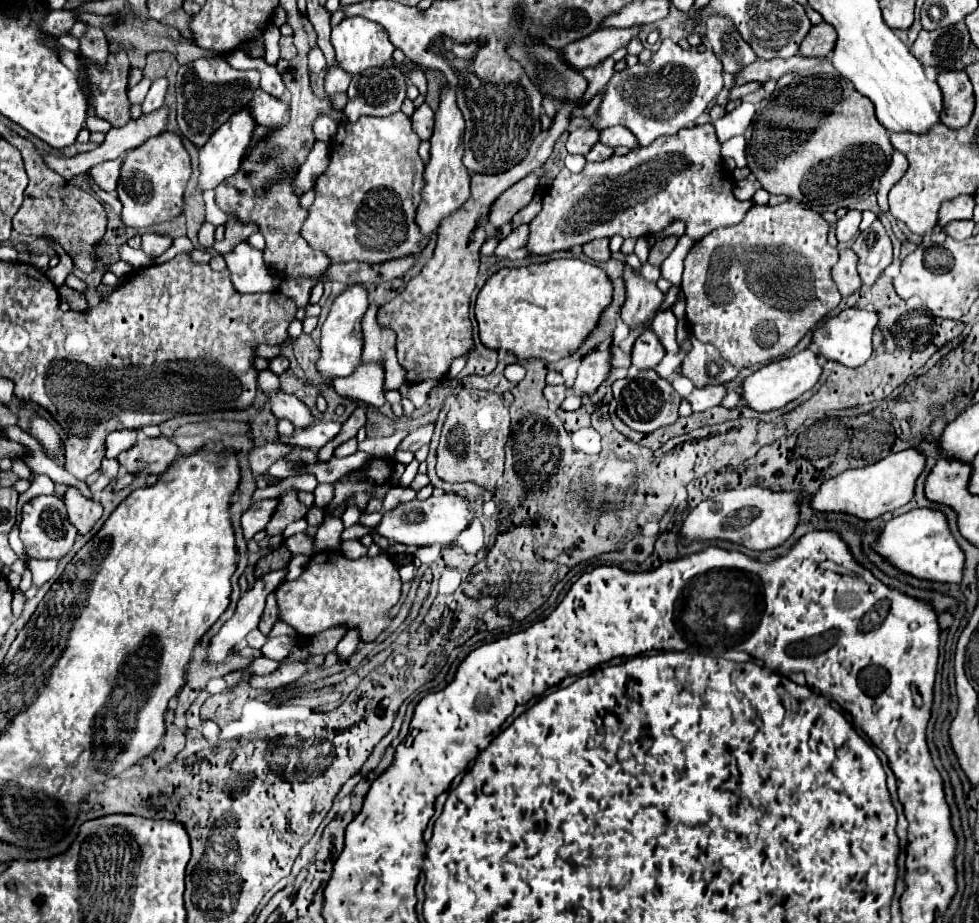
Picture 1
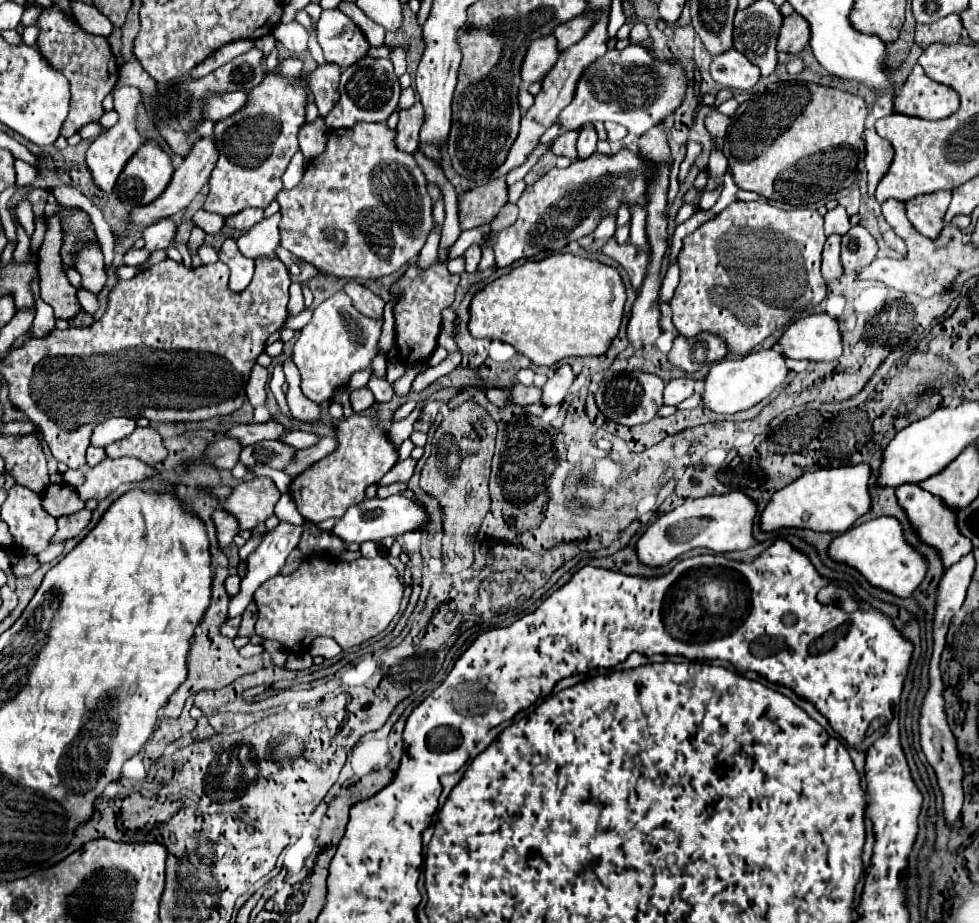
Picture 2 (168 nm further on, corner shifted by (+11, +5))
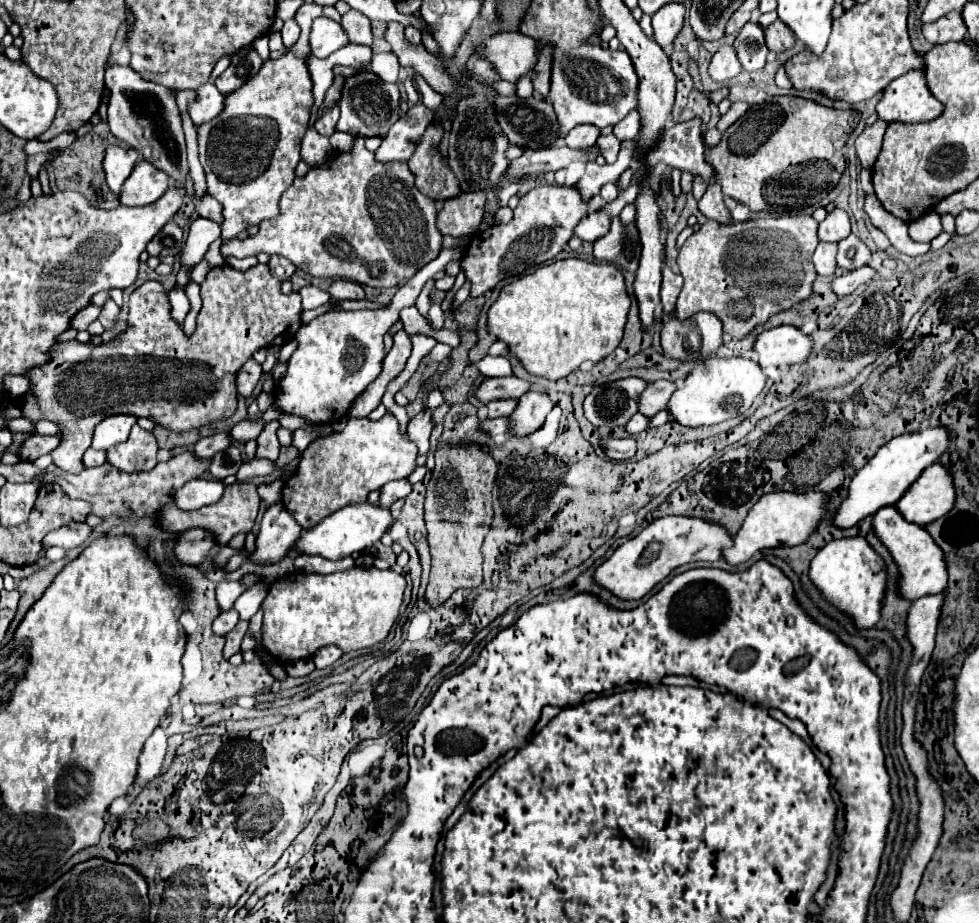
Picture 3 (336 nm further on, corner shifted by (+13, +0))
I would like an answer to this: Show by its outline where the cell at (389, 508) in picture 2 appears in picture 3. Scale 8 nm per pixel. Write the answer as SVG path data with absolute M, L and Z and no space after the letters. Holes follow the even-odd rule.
M364 502L364 504L344 506L342 510L324 518L320 524L304 530L300 534L300 538L294 542L292 550L298 554L310 554L310 556L322 556L328 560L340 560L340 558L346 558L354 552L362 552L366 548L372 548L382 538L382 534L388 530L388 526L392 522L394 520L392 520L390 510L382 510L374 504Z

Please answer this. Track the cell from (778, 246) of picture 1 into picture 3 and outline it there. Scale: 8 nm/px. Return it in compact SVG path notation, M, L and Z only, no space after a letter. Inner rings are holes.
M812 216L758 218L748 222L736 222L730 226L708 220L684 242L680 250L678 266L684 278L684 286L678 296L674 314L684 320L700 310L708 310L722 320L724 332L728 332L734 340L744 338L756 324L766 322L772 314L792 308L794 304L806 300L812 294L812 282L816 278L816 270L812 264L812 252L818 244L816 228L818 222Z

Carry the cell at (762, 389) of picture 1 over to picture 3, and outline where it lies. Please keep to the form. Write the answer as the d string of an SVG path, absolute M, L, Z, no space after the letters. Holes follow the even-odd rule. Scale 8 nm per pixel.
M708 356L696 364L684 378L684 384L674 390L666 410L670 414L670 422L678 422L686 428L718 424L748 410L754 398L762 392L764 384L766 376L754 360Z

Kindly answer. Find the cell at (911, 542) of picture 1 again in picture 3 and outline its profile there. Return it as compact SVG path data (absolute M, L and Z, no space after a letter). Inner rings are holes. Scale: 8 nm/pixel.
M860 536L828 542L810 562L808 576L822 598L838 612L848 616L858 630L872 628L880 618L882 596L886 588L886 572L882 558Z

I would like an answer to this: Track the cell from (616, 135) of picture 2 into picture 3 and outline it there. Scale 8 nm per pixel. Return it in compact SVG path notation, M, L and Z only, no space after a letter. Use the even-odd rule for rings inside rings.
M634 108L626 118L622 118L616 126L614 126L614 136L618 140L632 140L638 136L642 128L642 118L640 118L640 112L638 108Z

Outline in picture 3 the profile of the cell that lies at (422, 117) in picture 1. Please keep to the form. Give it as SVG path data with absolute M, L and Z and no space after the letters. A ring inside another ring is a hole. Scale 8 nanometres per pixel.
M414 104L406 116L402 116L382 140L380 148L374 152L376 162L406 162L416 150L416 140L420 132L430 126L432 112L424 104Z

